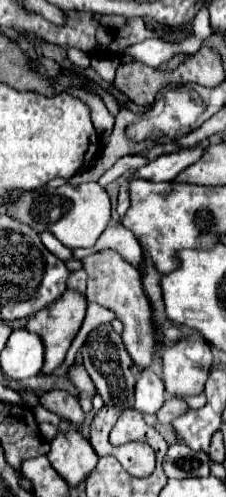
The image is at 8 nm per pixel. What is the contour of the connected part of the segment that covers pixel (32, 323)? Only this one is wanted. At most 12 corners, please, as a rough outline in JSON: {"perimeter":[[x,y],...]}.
{"perimeter":[[67,289],[29,317],[45,343],[45,373],[63,363],[87,309]]}

